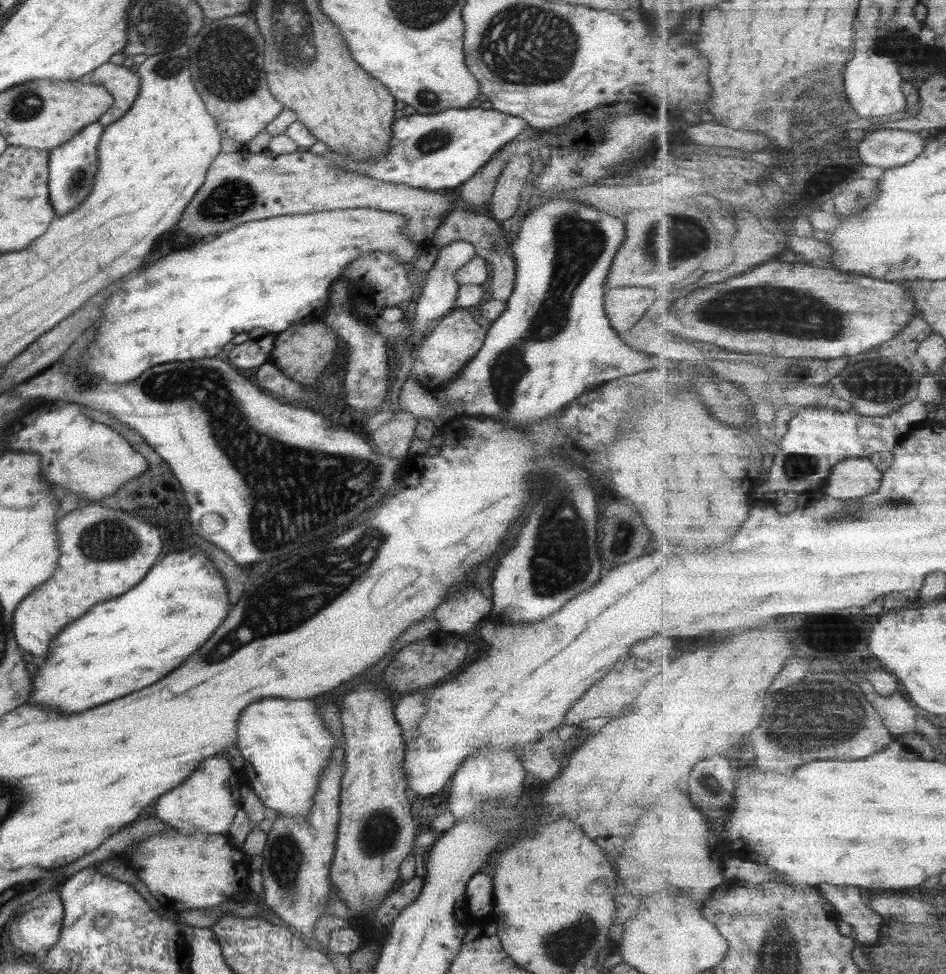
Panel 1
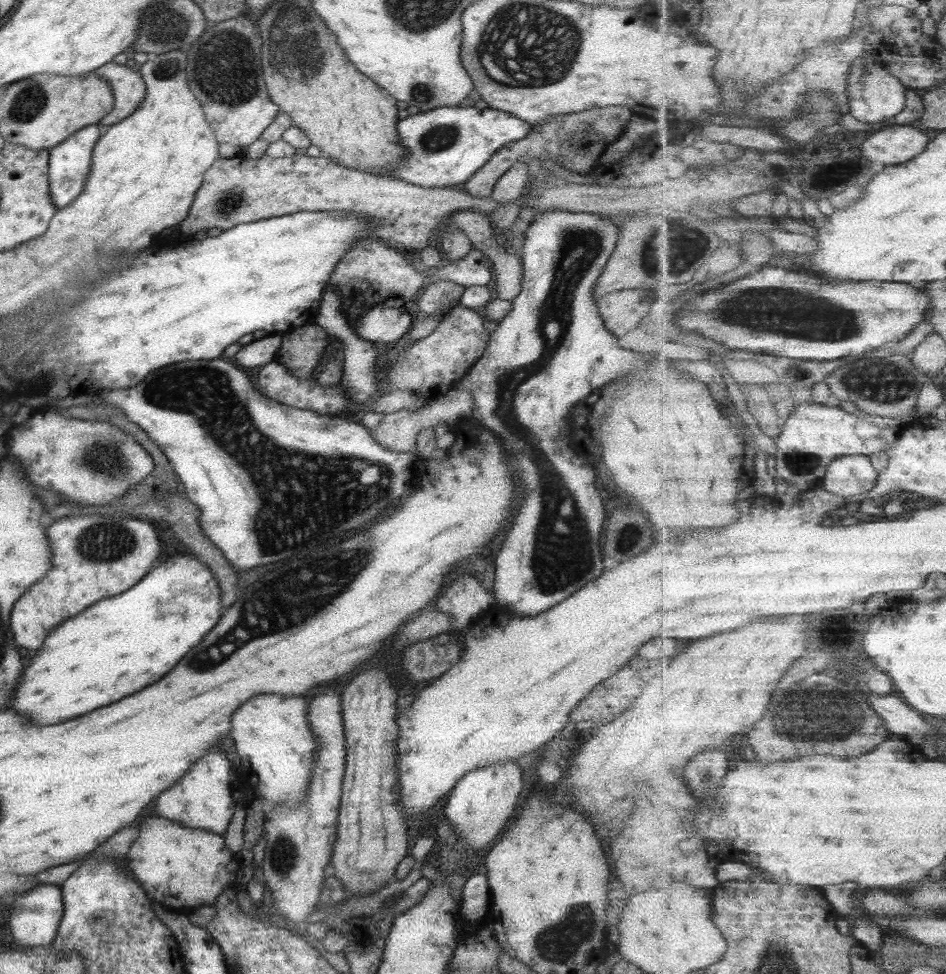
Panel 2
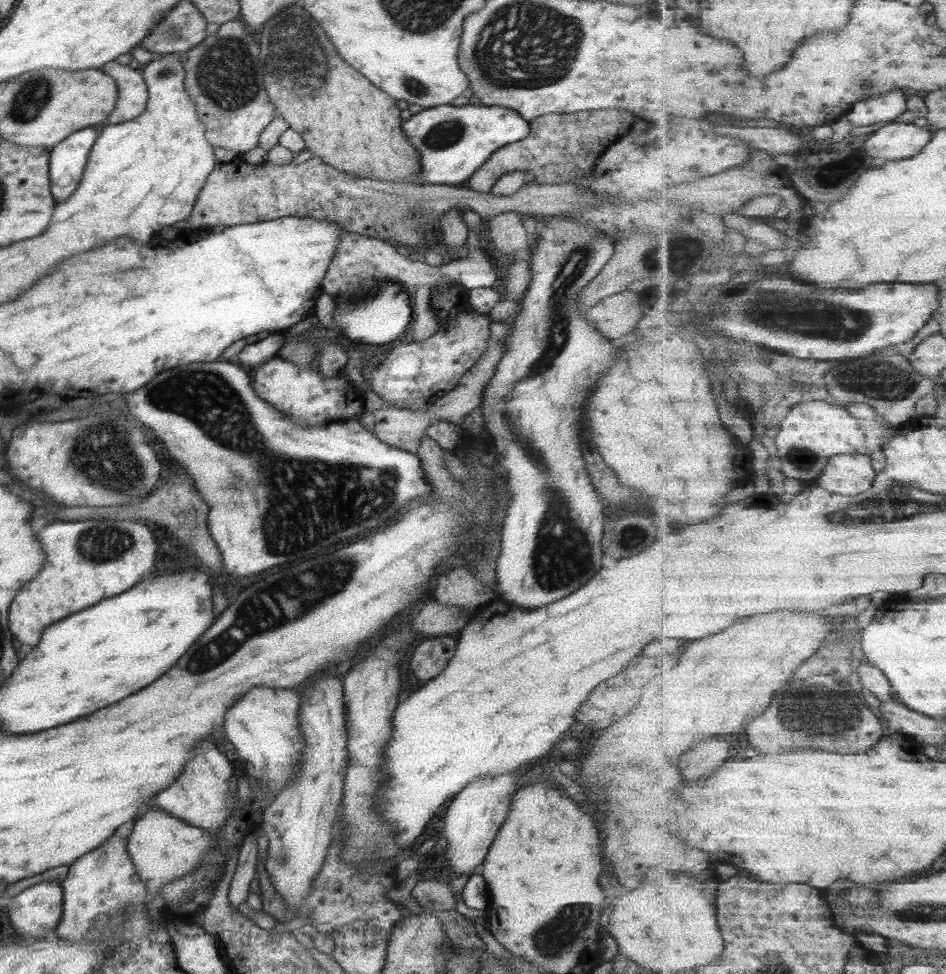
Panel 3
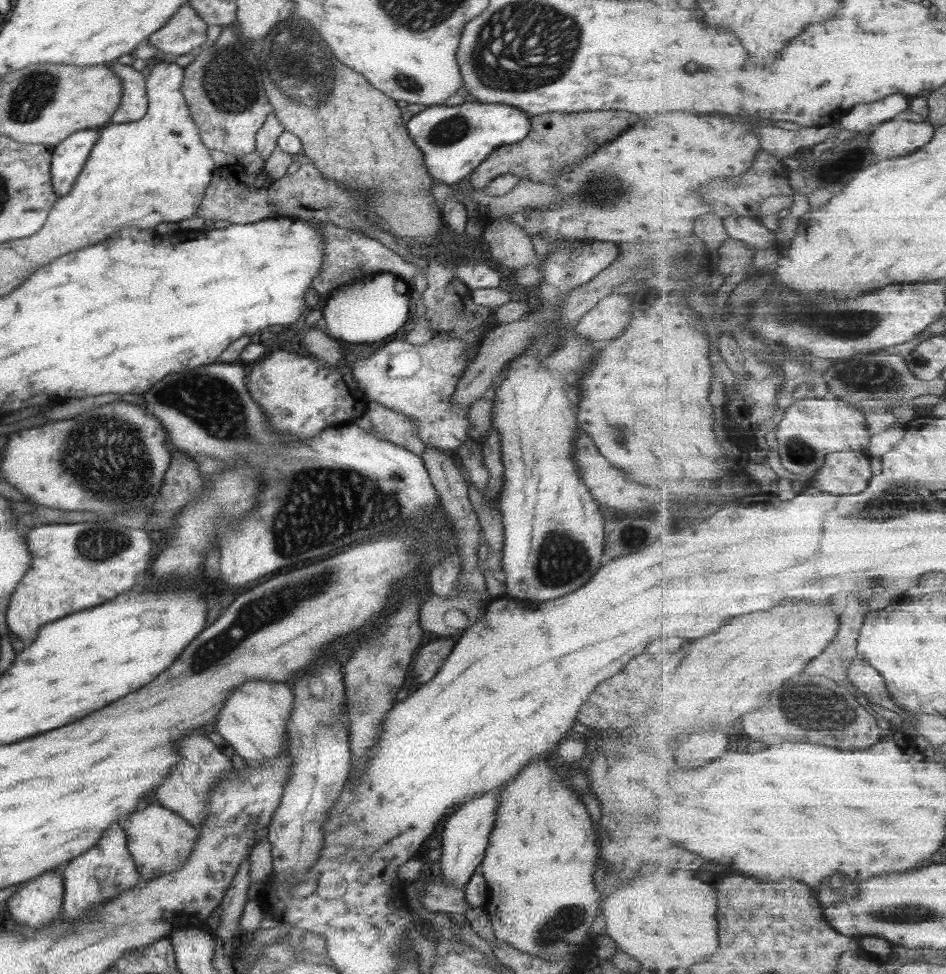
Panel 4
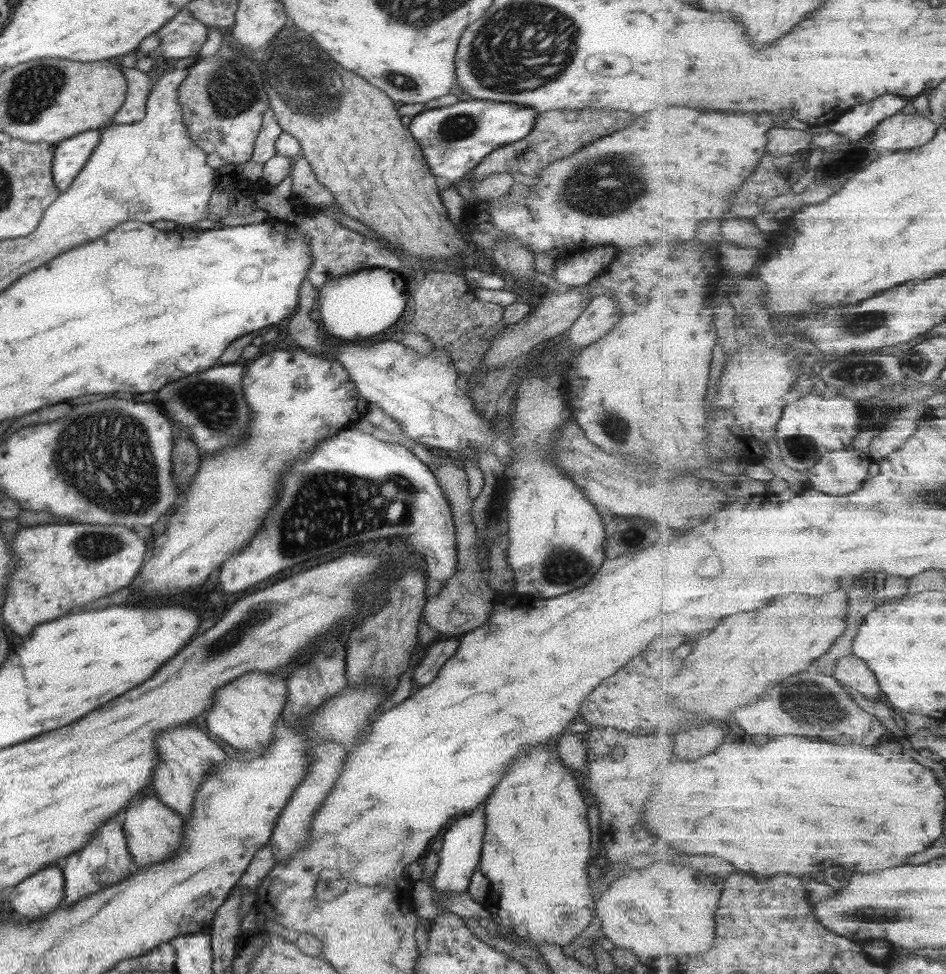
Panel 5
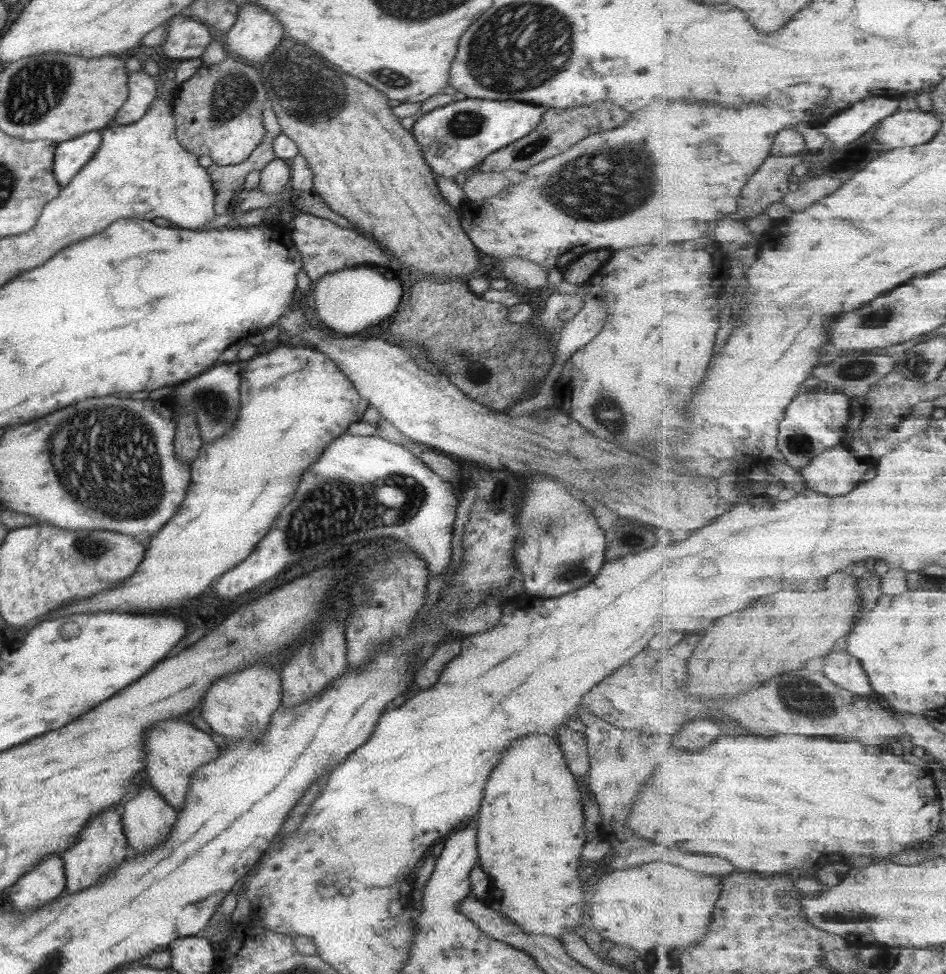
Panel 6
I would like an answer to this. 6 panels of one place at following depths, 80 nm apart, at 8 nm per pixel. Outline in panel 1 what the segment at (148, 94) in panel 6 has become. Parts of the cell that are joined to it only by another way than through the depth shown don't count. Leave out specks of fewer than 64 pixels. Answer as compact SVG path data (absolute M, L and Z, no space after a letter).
M107 62L91 72L90 83L102 86L113 97L110 109L97 119L98 123L105 126L115 122L129 110L137 96L140 82L132 69Z

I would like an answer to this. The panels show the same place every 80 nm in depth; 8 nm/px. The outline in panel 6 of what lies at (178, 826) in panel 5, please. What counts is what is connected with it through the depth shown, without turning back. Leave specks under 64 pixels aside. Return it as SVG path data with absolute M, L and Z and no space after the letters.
M147 783L141 786L143 788L139 788L138 793L124 804L120 820L123 836L129 848L135 850L135 854L159 846L161 838L169 836L169 830L176 821L177 813L174 807L169 806Z

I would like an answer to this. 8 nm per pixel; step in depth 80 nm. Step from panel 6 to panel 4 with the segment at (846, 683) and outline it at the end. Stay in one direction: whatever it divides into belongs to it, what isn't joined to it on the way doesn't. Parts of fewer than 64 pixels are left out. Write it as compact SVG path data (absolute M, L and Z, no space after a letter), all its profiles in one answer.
M855 660L853 666L848 670L849 678L855 682L854 686L861 688L873 702L879 702L881 707L893 710L893 712L906 712L903 707L893 698L887 686L885 686L885 678L873 670L871 664L867 664L865 660Z

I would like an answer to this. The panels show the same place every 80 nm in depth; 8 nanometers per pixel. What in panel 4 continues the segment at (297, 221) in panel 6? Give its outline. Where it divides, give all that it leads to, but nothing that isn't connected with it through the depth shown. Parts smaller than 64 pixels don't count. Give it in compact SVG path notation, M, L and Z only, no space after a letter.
M316 220L305 221L312 227L315 227L324 238L322 265L320 271L314 276L312 284L310 284L321 298L330 296L334 290L346 286L346 284L356 282L356 280L362 280L362 278L371 276L372 274L381 274L382 272L393 274L397 279L404 281L409 289L412 288L415 276L419 276L419 268L413 263L403 261L399 255L381 245L379 241L367 237L361 232L337 228L328 222L316 222Z

